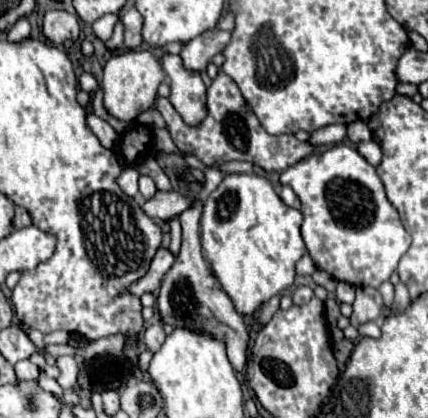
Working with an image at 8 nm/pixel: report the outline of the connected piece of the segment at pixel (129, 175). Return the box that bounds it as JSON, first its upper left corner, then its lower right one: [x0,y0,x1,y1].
[117,168,139,196]

